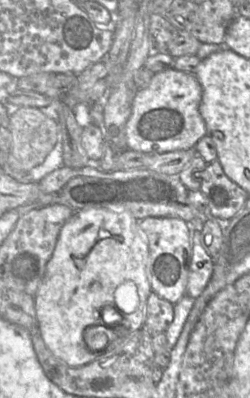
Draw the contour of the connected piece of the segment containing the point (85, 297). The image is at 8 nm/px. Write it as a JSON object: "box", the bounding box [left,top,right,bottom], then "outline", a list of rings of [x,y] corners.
{"box":[35,208,152,367],"outline":[[[104,208],[75,211],[63,225],[49,259],[45,274],[35,295],[37,329],[47,348],[59,359],[72,367],[89,364],[108,353],[92,352],[84,341],[84,331],[91,326],[122,326],[129,334],[142,329],[145,321],[146,303],[152,293],[146,272],[149,248],[139,222],[129,212]]]}

